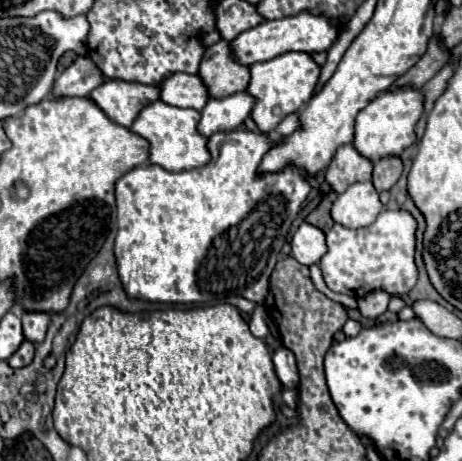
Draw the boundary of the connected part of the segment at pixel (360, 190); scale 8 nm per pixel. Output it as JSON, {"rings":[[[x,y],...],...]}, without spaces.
{"rings":[[[364,181],[354,183],[344,193],[340,193],[332,205],[330,215],[334,223],[346,229],[360,229],[370,225],[378,217],[380,209],[382,205],[372,181]]]}

